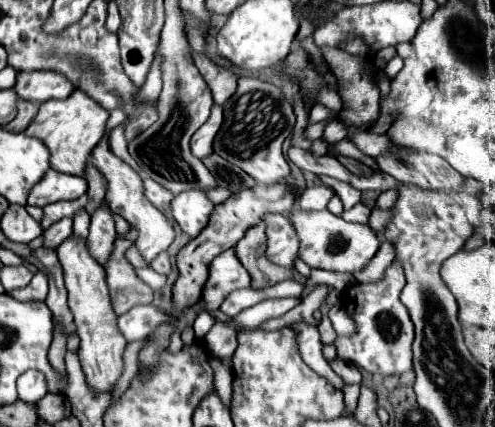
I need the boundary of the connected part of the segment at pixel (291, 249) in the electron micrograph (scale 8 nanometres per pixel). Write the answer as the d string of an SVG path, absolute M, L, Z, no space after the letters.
M269 213L263 221L267 223L267 259L275 265L293 269L299 245L291 223L279 213Z

